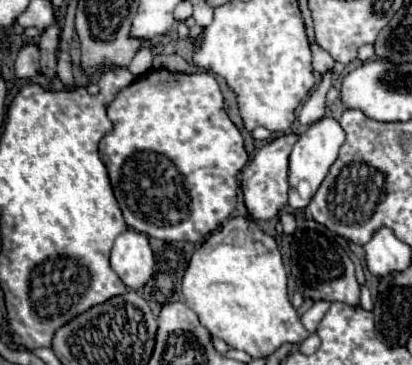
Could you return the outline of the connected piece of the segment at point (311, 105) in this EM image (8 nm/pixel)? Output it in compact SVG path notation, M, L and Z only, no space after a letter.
M332 69L328 73L324 73L320 85L310 93L308 101L302 105L300 113L298 113L298 121L302 125L312 125L316 121L320 121L324 117L326 111L326 93L332 87Z

